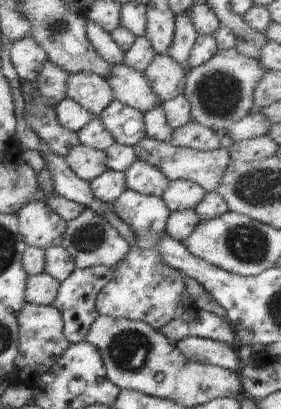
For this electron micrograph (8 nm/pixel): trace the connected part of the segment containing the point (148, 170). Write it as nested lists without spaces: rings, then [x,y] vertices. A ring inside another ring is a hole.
[[[137,159],[135,164],[124,172],[127,188],[143,194],[163,198],[167,190],[168,178],[155,166]]]

